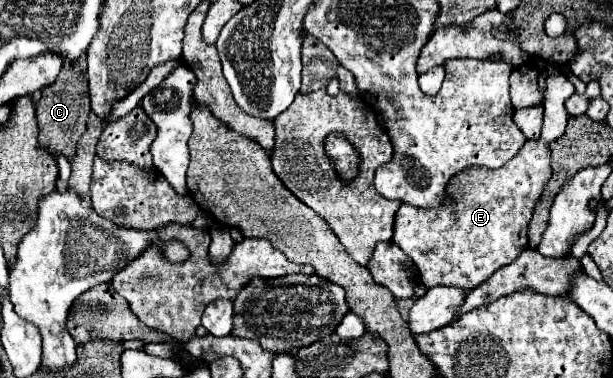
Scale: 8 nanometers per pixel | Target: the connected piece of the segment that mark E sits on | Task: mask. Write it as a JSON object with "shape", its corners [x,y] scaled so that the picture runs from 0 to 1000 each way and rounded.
{"shape":[[[899,201],[892,217],[889,323],[879,370],[860,370],[817,444],[801,450],[772,439],[746,455],[729,487],[723,540],[710,550],[654,540],[644,566],[641,640],[677,693],[693,767],[713,751],[772,767],[804,720],[847,683],[860,656],[860,608],[869,550],[902,460],[896,381],[922,349],[928,317],[922,265],[935,243],[938,228],[922,201]]]}

